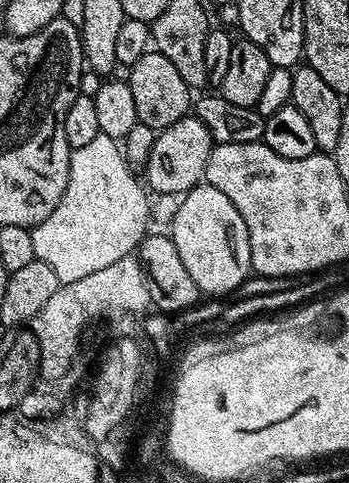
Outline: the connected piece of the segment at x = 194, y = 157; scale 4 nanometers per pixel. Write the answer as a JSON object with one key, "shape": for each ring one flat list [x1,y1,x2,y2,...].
{"shape":[[193,115,177,119,177,123,158,130,145,162,146,188,155,195,163,193,182,195,189,192,206,178,212,148,213,142,209,135,209,127,205,127,205,123,201,123,201,119,197,119]]}

